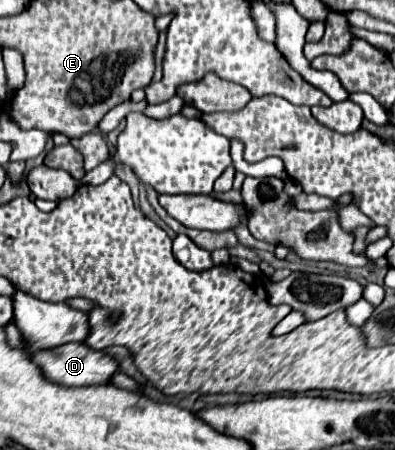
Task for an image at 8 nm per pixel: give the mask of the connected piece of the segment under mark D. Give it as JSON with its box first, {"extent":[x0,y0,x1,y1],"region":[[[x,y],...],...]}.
{"extent":[33,343,119,387],"region":[[[69,343],[69,345],[61,345],[57,349],[47,349],[47,351],[39,351],[39,355],[33,355],[33,361],[39,363],[43,375],[53,381],[59,383],[63,387],[91,387],[91,385],[109,385],[113,375],[119,373],[119,361],[109,357],[103,351],[91,351],[87,349],[83,343]]]}

